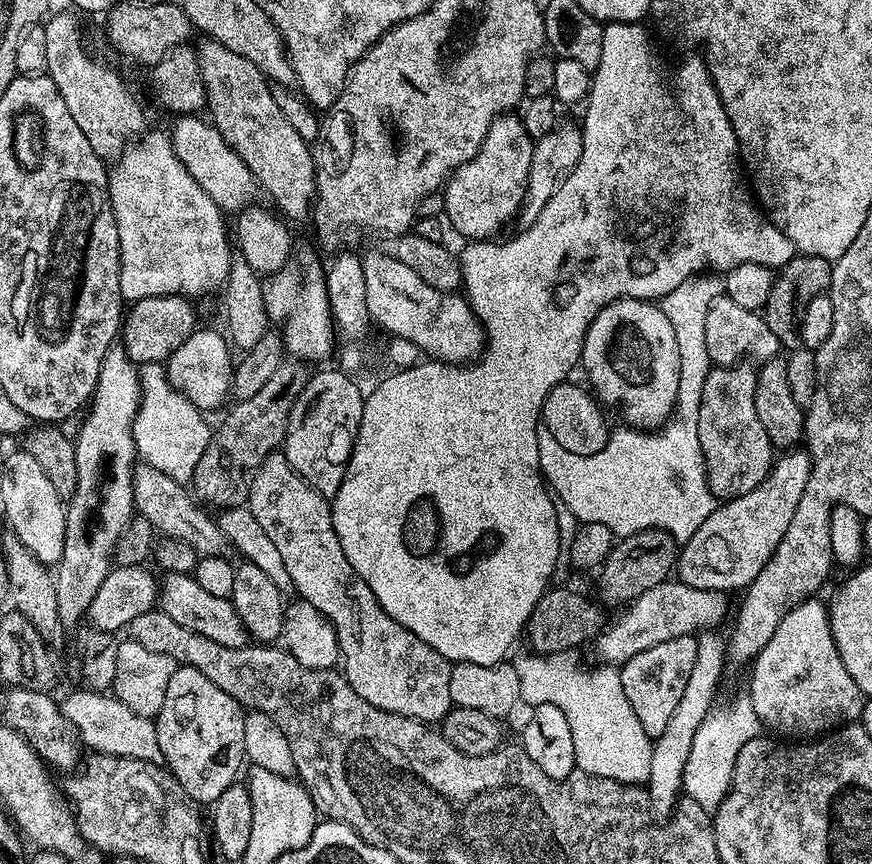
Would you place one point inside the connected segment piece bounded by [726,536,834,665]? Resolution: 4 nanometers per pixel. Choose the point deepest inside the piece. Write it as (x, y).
(786, 581)

